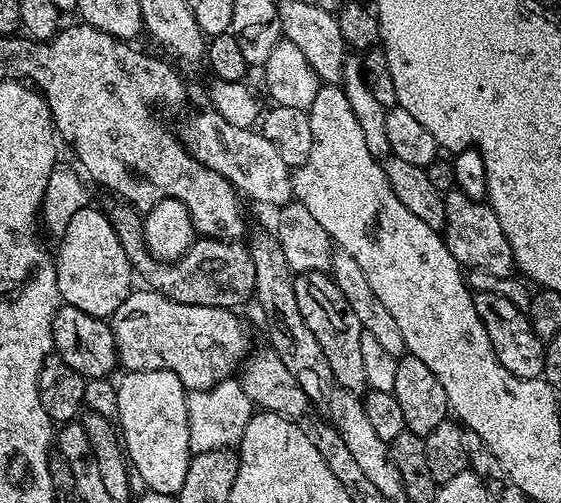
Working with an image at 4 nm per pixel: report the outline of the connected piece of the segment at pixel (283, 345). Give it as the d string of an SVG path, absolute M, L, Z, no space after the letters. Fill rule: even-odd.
M257 231L251 235L248 236L247 246L251 261L255 261L255 303L261 306L265 314L265 327L269 330L268 346L277 354L279 361L287 365L287 373L299 381L299 389L307 393L310 403L328 404L329 394L335 389L331 365L327 365L327 357L323 357L323 349L319 349L315 333L307 329L303 313L299 313L299 301L295 301L293 292L294 272L287 265L287 257L283 257L276 234Z

